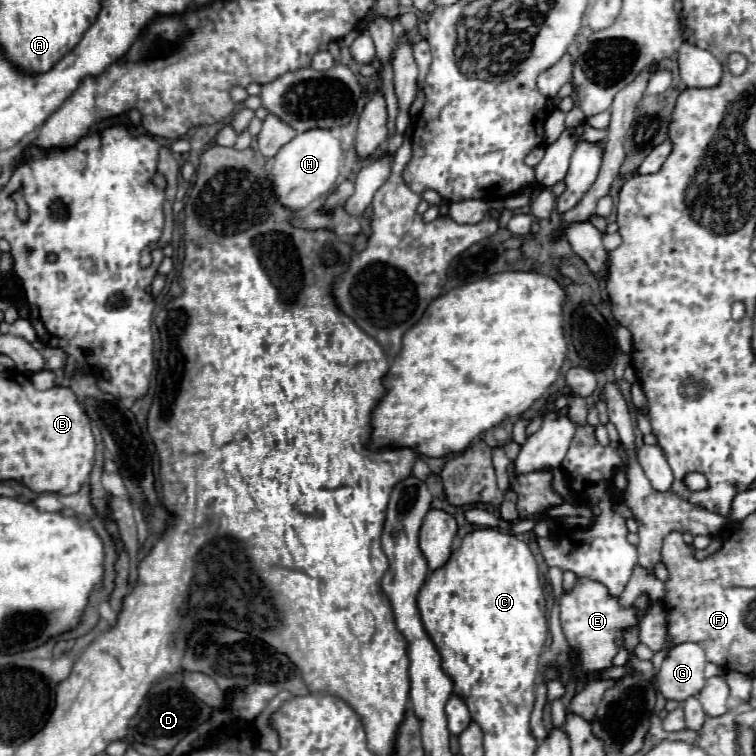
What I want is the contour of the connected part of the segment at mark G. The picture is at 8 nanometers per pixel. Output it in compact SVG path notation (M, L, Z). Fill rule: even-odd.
M684 642L670 648L658 672L662 696L666 700L684 702L686 698L698 694L706 684L704 666L706 656L698 644Z

